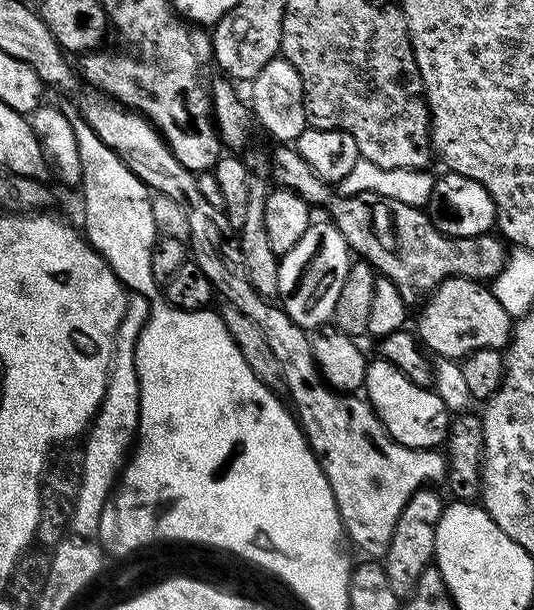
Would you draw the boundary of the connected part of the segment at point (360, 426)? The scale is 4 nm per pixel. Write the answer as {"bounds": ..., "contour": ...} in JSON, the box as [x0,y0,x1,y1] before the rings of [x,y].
{"bounds":[82,95,446,559],"contour":[[[95,95],[88,102],[83,102],[82,110],[86,123],[97,133],[103,143],[111,147],[124,162],[126,168],[137,176],[153,194],[165,193],[169,199],[174,199],[182,211],[186,211],[186,223],[190,223],[190,235],[187,244],[190,246],[191,260],[195,261],[202,271],[206,271],[206,279],[210,279],[213,290],[224,296],[223,300],[229,305],[238,307],[242,315],[250,315],[258,327],[262,327],[262,335],[266,335],[266,343],[274,350],[278,363],[282,363],[282,379],[286,397],[294,406],[295,416],[300,423],[300,430],[308,438],[308,447],[318,459],[326,479],[330,483],[330,491],[334,491],[334,503],[338,507],[338,515],[344,524],[344,531],[349,542],[352,541],[365,553],[365,558],[382,559],[388,550],[390,535],[394,535],[394,523],[398,523],[398,515],[402,515],[402,507],[414,495],[414,491],[431,486],[432,481],[443,482],[446,477],[446,457],[443,452],[436,449],[411,449],[402,443],[398,443],[382,427],[378,415],[363,396],[351,393],[339,393],[331,389],[320,374],[320,368],[316,366],[316,360],[312,354],[312,342],[309,334],[301,325],[294,323],[290,315],[286,315],[283,307],[276,303],[270,303],[269,298],[258,295],[254,287],[246,279],[246,267],[242,263],[242,251],[240,250],[240,238],[237,230],[228,221],[223,208],[219,205],[211,205],[202,191],[198,191],[196,174],[191,173],[170,151],[170,147],[164,142],[164,136],[152,126],[152,122],[141,113],[126,111],[125,106],[109,99],[104,95]]]}

